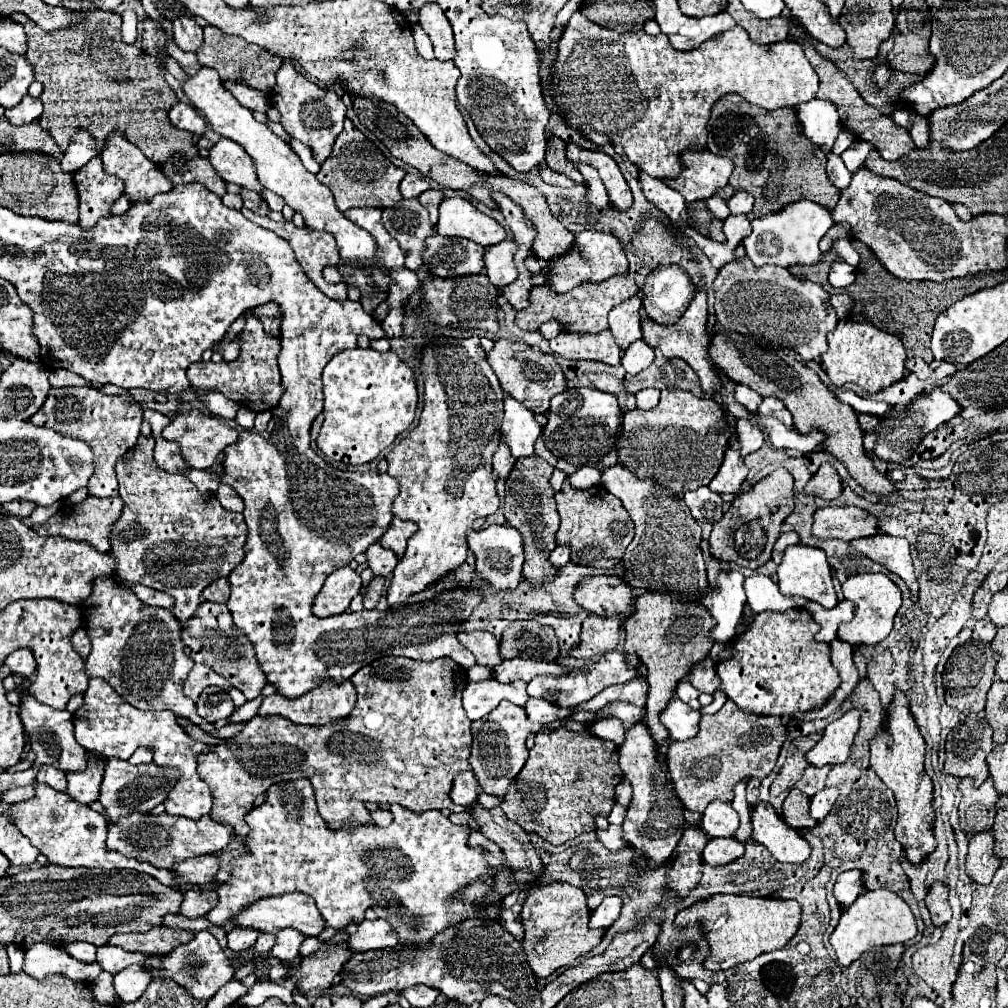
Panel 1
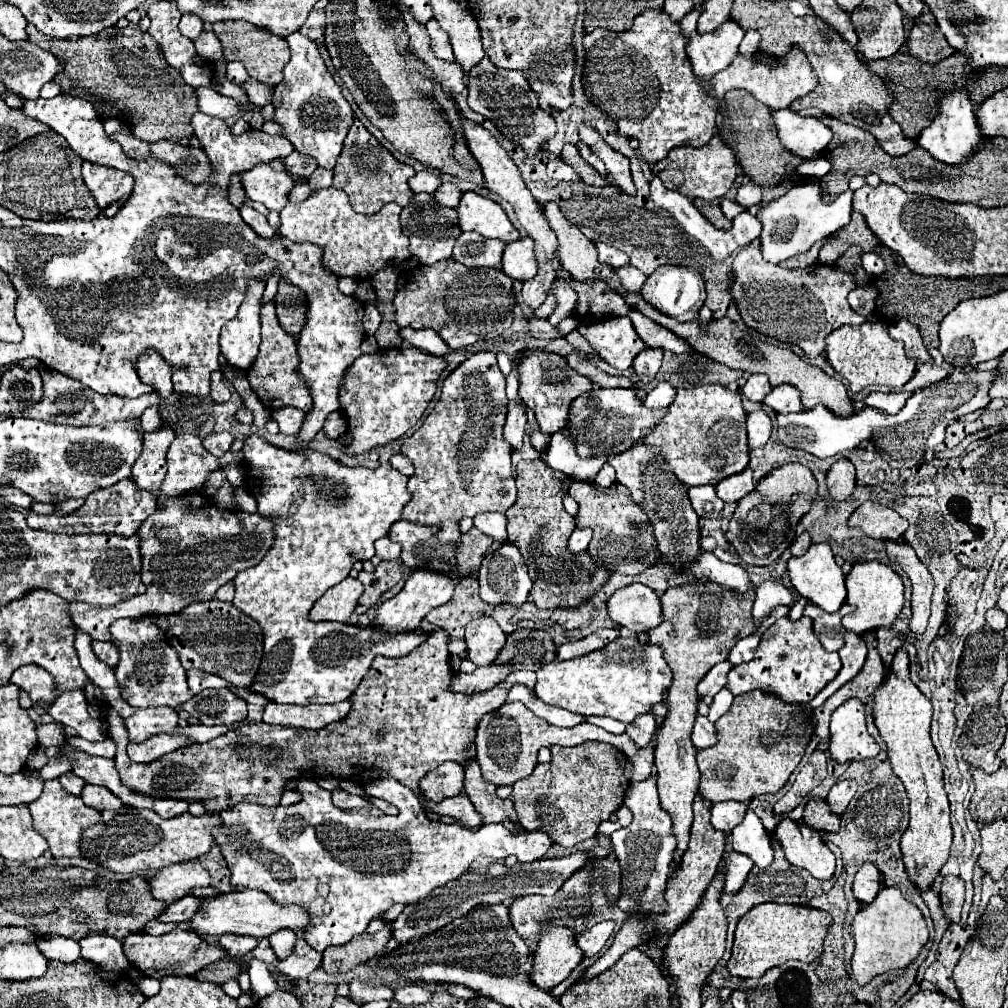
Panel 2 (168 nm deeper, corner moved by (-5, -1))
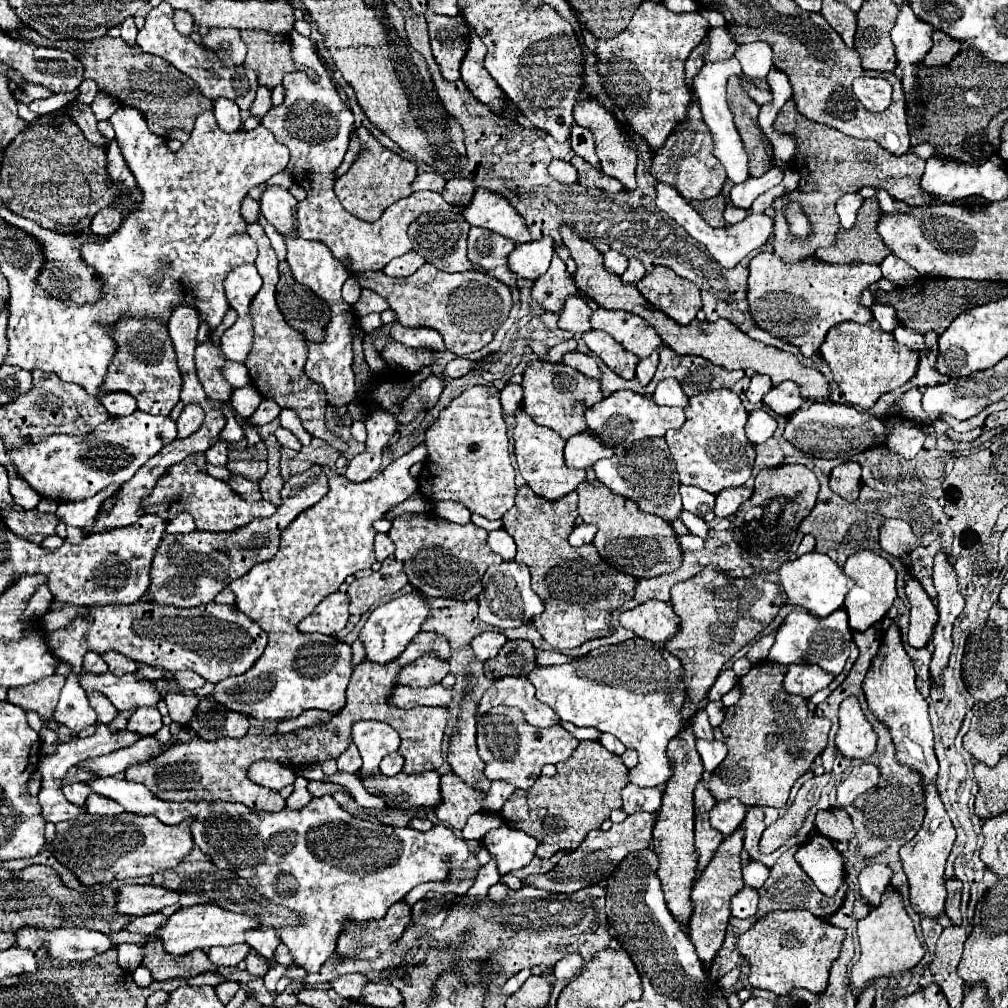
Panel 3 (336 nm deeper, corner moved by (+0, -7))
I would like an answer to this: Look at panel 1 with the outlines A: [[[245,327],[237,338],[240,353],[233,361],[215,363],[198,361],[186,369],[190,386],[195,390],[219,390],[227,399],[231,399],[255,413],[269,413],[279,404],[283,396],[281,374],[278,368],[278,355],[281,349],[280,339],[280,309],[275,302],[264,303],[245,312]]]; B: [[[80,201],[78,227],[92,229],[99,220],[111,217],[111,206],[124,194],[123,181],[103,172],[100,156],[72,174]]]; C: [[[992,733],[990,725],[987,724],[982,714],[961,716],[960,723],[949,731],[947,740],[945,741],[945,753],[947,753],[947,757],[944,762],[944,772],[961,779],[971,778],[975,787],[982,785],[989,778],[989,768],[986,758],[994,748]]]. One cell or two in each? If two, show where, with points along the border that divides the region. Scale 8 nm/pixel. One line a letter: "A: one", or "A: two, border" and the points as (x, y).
A: two, border (251, 312), (260, 320), (263, 329), (267, 333), (277, 337)
B: one
C: one

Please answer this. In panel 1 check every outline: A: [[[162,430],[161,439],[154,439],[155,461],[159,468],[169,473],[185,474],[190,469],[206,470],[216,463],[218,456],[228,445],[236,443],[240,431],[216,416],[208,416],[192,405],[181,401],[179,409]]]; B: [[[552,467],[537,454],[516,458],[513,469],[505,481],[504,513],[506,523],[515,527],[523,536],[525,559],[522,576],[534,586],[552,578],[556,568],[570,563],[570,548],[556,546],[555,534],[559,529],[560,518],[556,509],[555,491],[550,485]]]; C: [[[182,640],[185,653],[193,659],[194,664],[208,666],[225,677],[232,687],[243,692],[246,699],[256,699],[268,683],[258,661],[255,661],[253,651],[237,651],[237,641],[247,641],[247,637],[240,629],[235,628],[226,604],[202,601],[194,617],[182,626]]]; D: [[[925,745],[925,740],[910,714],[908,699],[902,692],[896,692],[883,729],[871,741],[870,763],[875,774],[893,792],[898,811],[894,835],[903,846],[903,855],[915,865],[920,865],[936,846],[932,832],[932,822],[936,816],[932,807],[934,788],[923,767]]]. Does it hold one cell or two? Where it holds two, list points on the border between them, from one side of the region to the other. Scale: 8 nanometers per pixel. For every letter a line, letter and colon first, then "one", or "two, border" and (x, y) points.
A: two, border (162, 437), (172, 440), (177, 445), (179, 456), (190, 467)
B: two, border (556, 546), (547, 555), (547, 561), (555, 568)
C: one
D: one

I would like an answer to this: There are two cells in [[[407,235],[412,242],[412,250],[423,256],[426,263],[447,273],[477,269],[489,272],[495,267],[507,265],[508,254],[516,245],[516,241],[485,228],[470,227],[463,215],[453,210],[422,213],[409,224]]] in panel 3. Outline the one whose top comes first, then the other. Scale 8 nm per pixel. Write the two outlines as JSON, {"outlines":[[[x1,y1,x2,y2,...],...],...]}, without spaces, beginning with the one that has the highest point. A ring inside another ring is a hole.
{"outlines":[[[436,211,419,215,407,229,407,235,412,242,412,250,423,256,426,263,432,264,443,272,463,272,477,270,479,266,469,261,467,257,467,238,470,226,460,212]],[[470,227,467,238,467,257,479,269,485,272,495,267,507,265,507,257,516,245,516,241,495,234,485,228]]]}

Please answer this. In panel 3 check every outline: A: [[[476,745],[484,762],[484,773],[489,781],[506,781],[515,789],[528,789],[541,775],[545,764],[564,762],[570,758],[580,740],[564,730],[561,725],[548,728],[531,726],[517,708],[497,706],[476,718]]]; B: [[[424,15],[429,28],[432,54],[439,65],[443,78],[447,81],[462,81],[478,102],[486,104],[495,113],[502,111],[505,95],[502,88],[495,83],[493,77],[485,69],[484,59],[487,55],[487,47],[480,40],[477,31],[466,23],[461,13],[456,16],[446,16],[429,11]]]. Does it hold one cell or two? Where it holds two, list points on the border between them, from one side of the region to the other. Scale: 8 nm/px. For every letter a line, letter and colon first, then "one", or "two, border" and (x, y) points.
A: one
B: two, border (469, 26), (466, 51), (459, 64), (460, 80)

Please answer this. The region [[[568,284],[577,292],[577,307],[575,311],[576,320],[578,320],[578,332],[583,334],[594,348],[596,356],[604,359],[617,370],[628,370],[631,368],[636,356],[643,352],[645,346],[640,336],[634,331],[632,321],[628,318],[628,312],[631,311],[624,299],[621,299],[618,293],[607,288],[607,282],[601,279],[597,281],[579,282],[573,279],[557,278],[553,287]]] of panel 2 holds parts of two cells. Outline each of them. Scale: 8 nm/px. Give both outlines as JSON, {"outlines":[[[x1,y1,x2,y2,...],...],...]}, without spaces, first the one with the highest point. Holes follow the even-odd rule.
{"outlines":[[[557,278,553,287,568,284,577,292,577,307,575,311,578,322,592,323,611,317,627,316,631,311,624,299,618,293,607,288,607,282,579,282,573,279]],[[628,315,592,323,580,322,577,327,594,348,596,356,620,371,631,368,636,356,647,348,634,331]]]}

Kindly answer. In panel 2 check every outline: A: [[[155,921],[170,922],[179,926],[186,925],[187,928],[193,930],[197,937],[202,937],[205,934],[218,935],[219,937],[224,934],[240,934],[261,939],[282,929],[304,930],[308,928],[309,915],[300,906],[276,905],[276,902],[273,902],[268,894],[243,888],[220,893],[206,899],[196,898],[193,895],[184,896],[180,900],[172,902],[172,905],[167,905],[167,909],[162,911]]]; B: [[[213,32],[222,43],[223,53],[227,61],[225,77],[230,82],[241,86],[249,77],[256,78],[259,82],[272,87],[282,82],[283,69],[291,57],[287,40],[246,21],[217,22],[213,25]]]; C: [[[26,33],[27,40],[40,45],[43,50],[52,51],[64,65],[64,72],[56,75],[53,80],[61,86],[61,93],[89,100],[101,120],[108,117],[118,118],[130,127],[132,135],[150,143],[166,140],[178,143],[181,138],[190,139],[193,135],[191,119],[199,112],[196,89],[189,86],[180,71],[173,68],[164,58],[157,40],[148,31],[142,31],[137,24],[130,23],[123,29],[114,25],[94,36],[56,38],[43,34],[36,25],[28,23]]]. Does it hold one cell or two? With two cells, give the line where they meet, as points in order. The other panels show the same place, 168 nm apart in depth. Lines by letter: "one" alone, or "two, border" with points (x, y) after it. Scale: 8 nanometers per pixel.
A: two, border (201, 899), (195, 911), (186, 921), (186, 924)
B: two, border (227, 62), (238, 61), (249, 76)
C: one

